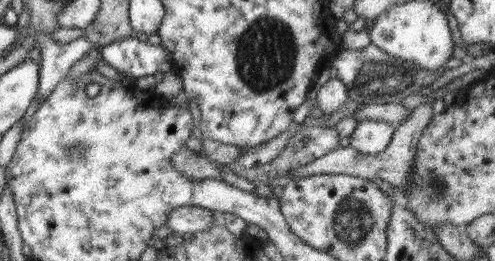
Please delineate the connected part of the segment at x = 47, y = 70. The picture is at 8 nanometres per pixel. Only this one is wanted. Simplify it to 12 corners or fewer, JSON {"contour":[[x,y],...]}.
{"contour":[[37,36],[39,100],[97,46],[84,37],[56,44]]}

